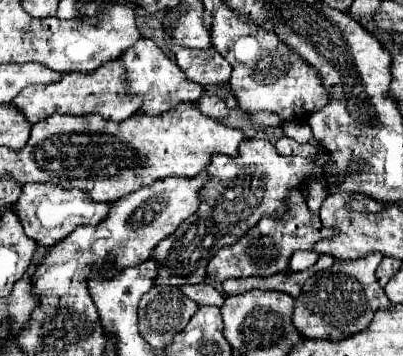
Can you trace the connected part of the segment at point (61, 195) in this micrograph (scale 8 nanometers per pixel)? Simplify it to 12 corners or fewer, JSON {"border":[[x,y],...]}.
{"border":[[26,184],[16,214],[28,238],[52,246],[100,224],[110,204],[54,184]]}

